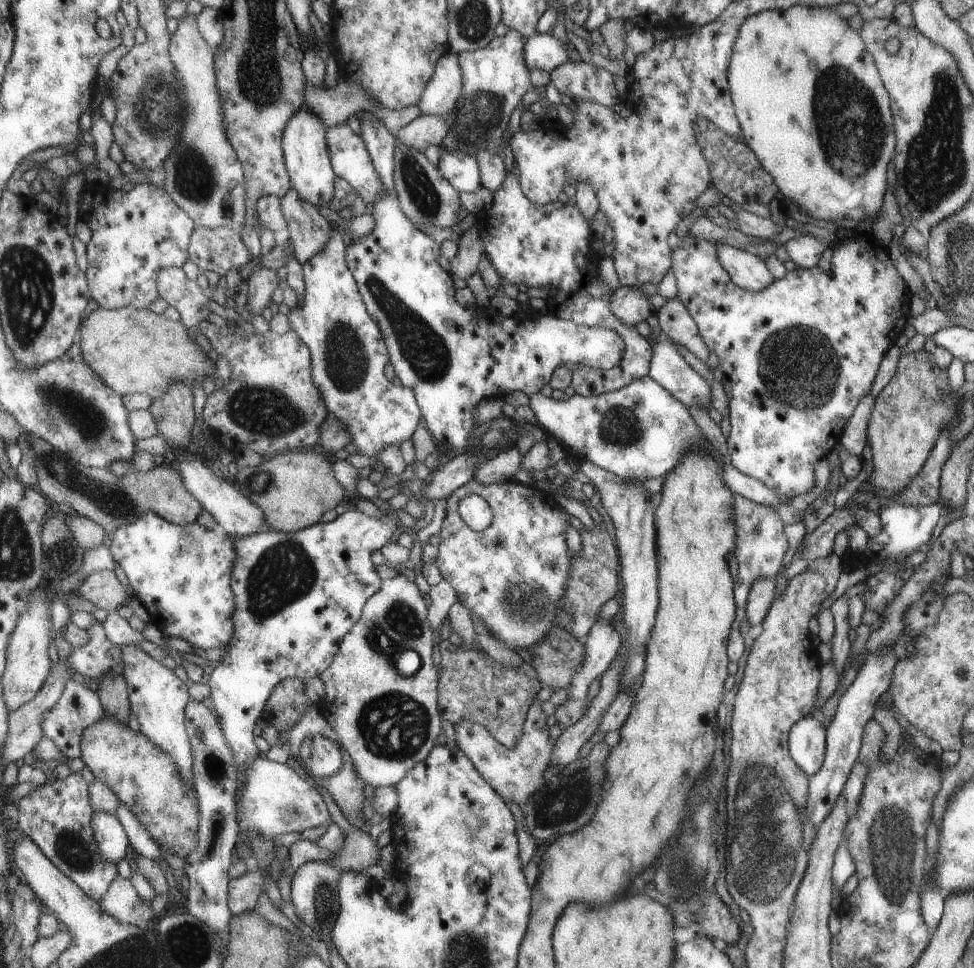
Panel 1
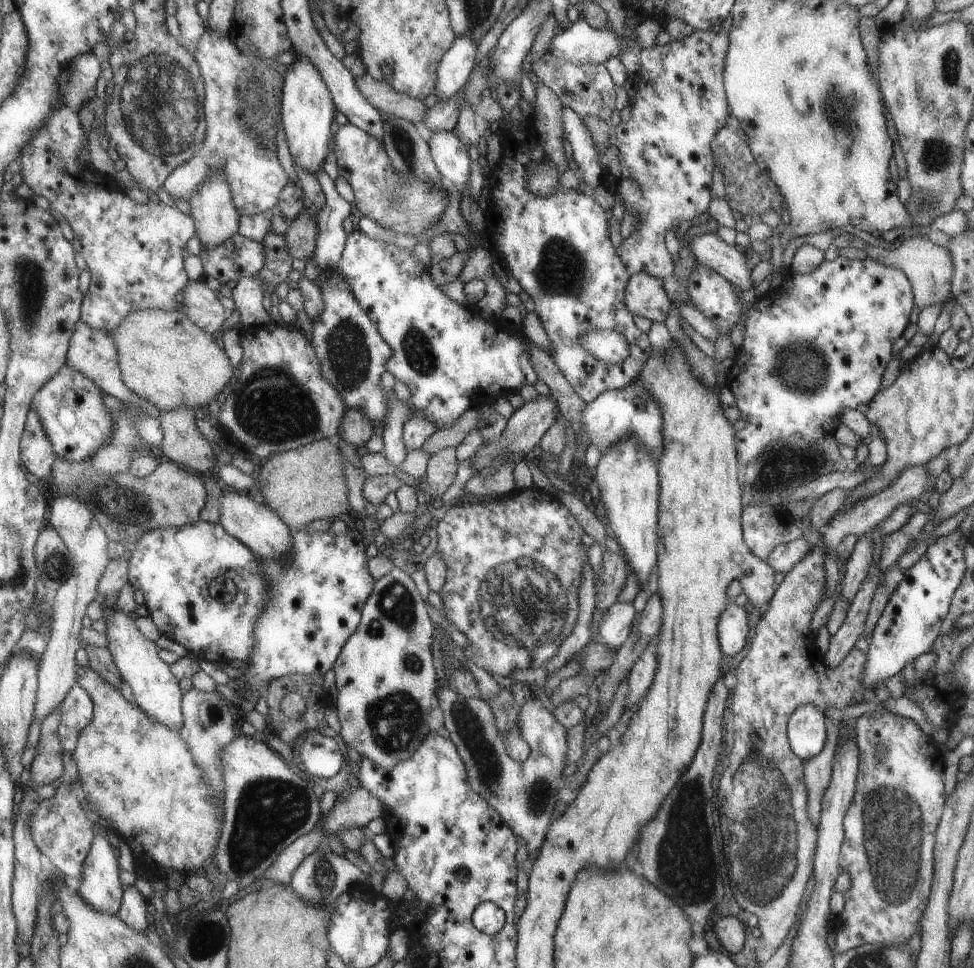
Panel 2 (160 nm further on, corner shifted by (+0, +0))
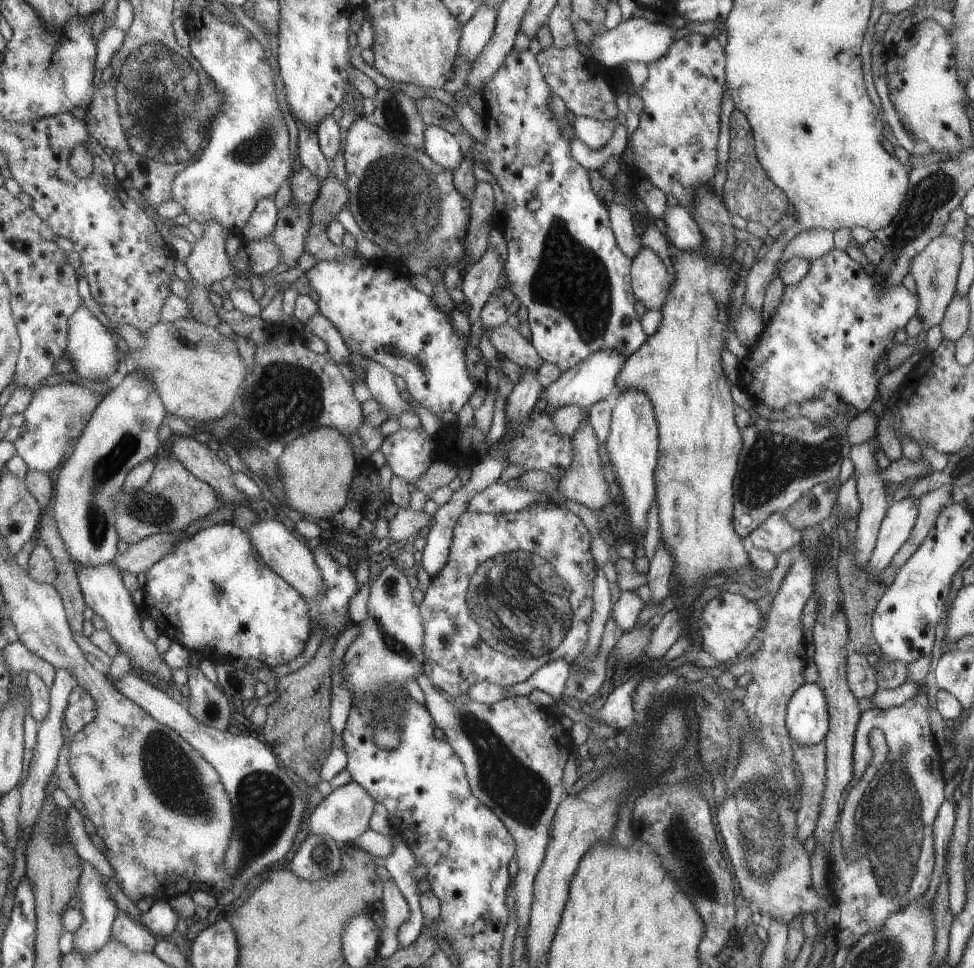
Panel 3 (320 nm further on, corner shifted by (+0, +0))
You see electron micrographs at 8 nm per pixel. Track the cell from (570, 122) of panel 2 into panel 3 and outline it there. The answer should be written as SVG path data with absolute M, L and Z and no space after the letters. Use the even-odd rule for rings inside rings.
M574 117L570 121L573 136L584 142L591 150L597 150L611 138L617 117L606 121L598 121L589 117Z

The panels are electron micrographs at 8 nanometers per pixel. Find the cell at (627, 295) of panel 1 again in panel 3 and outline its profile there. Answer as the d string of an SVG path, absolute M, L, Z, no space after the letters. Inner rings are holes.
M641 247L631 259L633 296L647 309L659 311L663 306L671 276L655 251Z

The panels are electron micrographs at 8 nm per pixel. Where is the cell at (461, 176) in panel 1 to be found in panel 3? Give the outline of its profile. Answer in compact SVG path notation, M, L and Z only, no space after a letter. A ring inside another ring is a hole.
M424 125L422 150L449 170L453 170L463 158L457 137L435 125Z

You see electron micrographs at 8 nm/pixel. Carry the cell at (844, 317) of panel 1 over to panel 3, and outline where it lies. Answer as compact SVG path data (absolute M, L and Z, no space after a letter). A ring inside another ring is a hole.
M833 248L823 256L810 261L807 274L805 274L799 282L784 287L779 306L777 306L768 322L765 323L755 346L752 346L753 348L750 348L751 352L749 351L748 354L738 362L738 380L736 386L753 400L755 406L761 403L767 406L767 408L771 408L771 410L783 410L787 416L797 415L795 408L791 412L787 411L789 404L792 403L796 405L804 400L812 401L813 399L817 399L821 390L829 390L829 392L835 394L841 401L851 404L858 412L869 409L878 394L878 380L873 376L875 362L877 362L879 356L883 354L883 348L889 348L887 344L890 344L891 340L893 340L893 332L904 327L911 316L915 314L915 310L917 310L918 307L917 296L911 294L903 285L897 285L890 289L876 289L872 285L873 283L874 282L871 282L870 270L868 268L862 268L859 263L853 261L845 251L841 251L840 249Z

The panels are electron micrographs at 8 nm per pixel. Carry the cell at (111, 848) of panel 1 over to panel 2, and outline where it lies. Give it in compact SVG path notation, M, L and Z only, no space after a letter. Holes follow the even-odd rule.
M96 834L89 856L84 862L84 875L78 893L90 907L99 912L117 915L121 910L125 888L119 878L121 868L111 834Z

